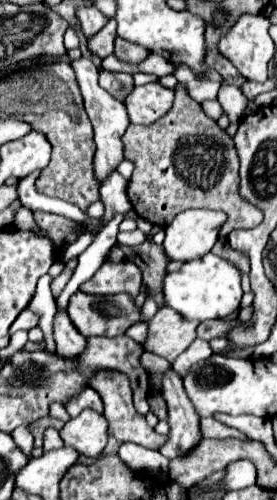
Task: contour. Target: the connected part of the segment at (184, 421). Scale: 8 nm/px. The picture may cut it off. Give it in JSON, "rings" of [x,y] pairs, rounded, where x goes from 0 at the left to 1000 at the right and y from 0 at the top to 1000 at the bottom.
{"rings":[[[606,740],[585,764],[585,792],[606,808],[606,848],[614,868],[599,888],[578,896],[578,908],[599,916],[643,916],[657,904],[679,904],[715,888],[722,872],[722,832],[686,804],[657,760],[628,740]]]}

